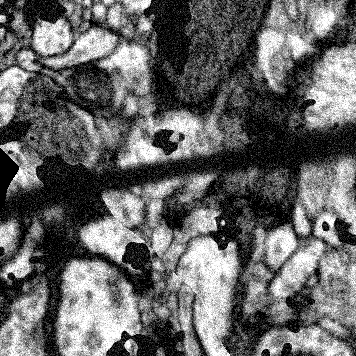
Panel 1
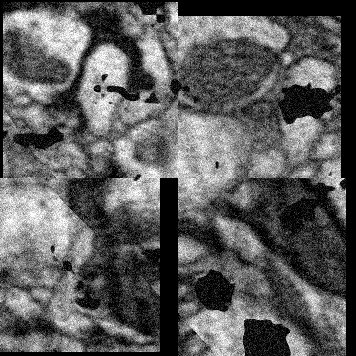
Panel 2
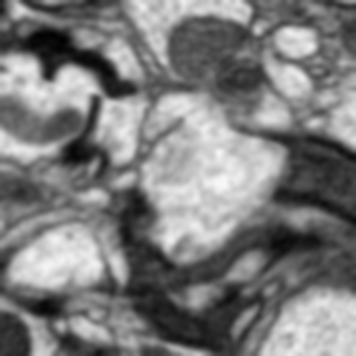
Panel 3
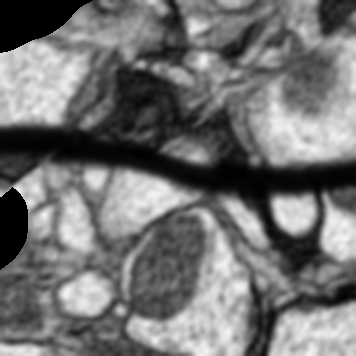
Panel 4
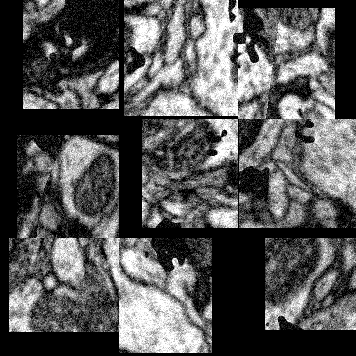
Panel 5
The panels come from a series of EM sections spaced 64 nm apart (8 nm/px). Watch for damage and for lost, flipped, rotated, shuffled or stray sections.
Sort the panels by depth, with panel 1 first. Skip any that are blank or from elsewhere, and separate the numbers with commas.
1, 3, 2, 4, 5

